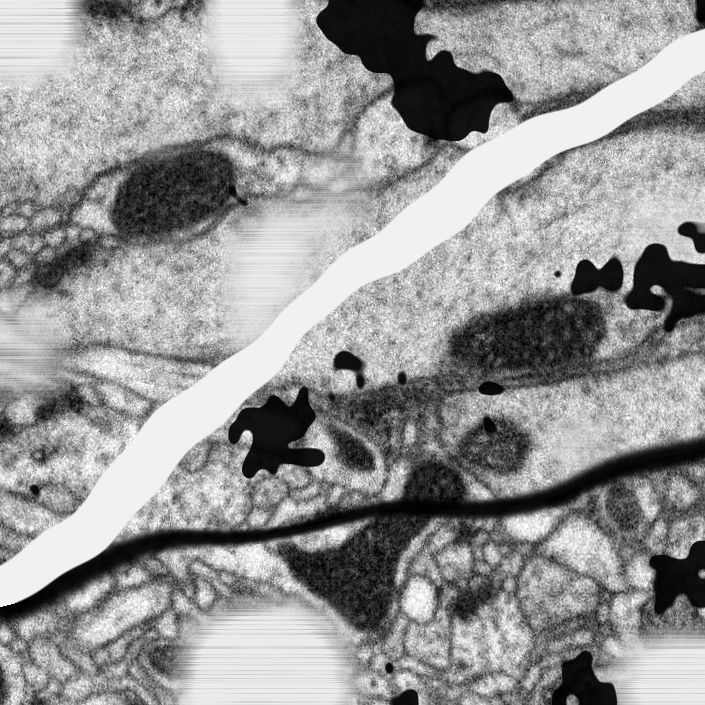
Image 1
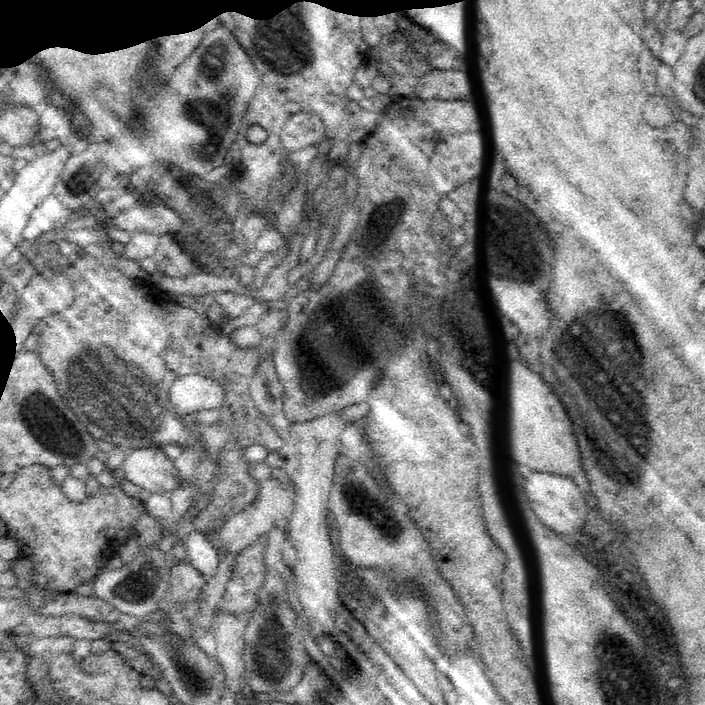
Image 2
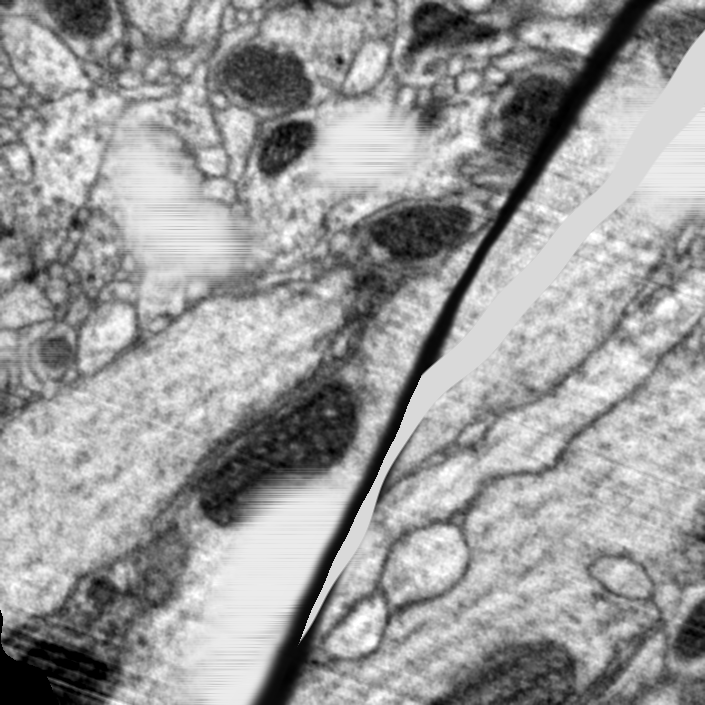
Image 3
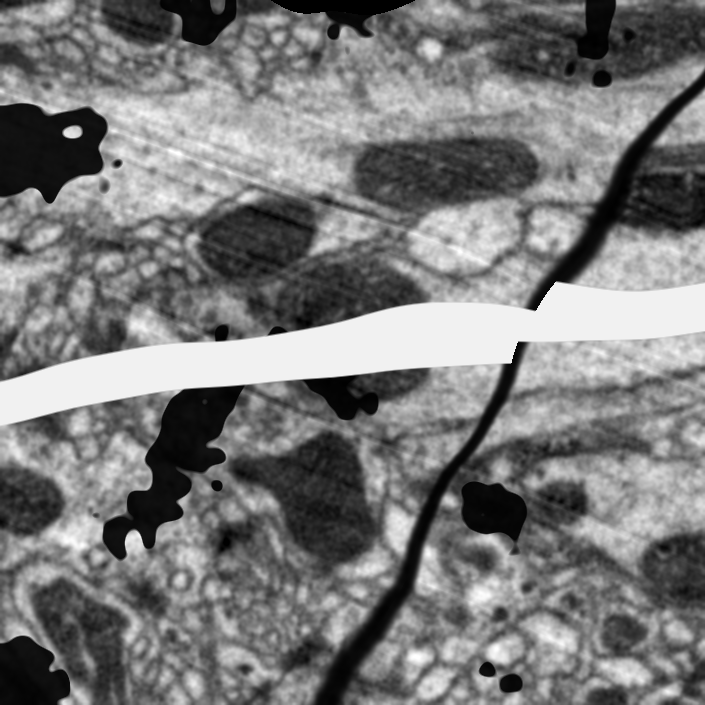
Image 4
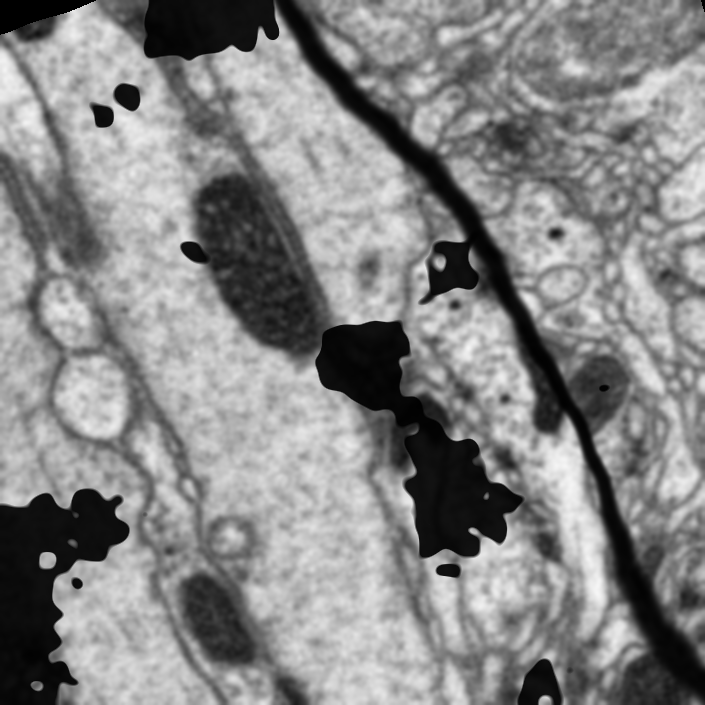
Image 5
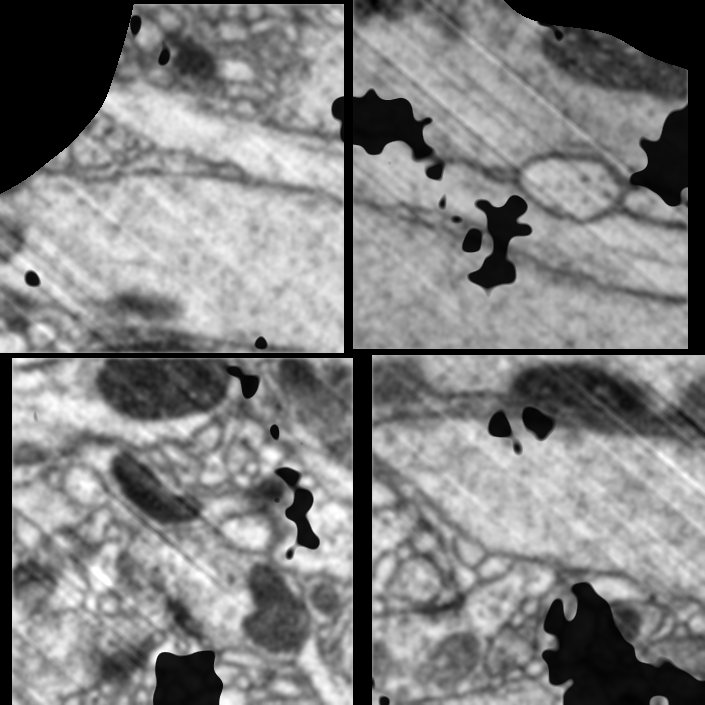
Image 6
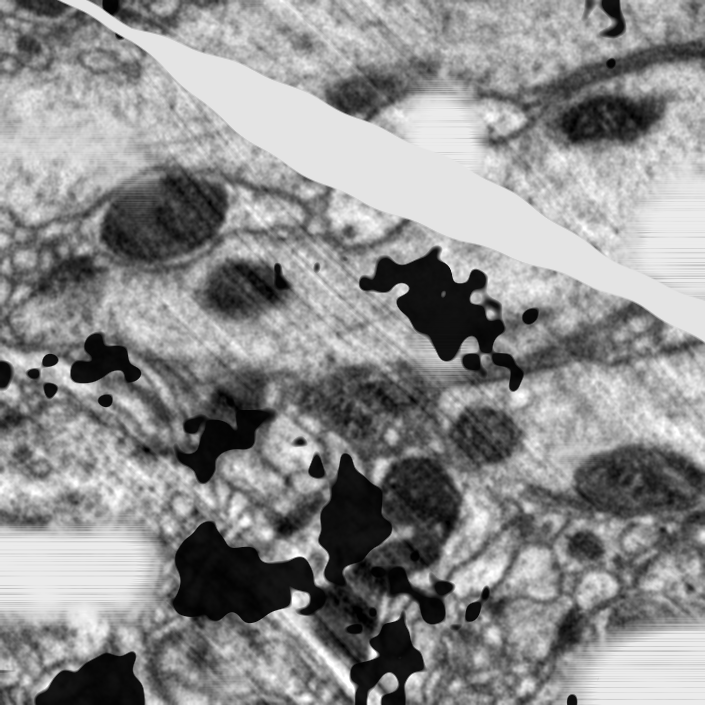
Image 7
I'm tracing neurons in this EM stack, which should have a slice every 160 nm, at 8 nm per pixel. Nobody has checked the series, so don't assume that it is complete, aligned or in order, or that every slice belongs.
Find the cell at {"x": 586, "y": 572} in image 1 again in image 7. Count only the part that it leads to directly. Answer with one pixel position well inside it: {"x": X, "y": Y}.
{"x": 533, "y": 575}

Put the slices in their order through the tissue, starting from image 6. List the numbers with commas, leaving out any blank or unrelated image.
6, 3, 5, 1, 7, 4, 2

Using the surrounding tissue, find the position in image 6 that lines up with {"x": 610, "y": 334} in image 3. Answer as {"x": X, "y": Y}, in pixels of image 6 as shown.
{"x": 265, "y": 178}

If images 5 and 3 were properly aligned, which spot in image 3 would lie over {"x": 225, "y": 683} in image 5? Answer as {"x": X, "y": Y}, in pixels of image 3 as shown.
{"x": 663, "y": 338}

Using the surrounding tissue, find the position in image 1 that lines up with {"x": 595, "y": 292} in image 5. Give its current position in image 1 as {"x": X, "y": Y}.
{"x": 411, "y": 666}

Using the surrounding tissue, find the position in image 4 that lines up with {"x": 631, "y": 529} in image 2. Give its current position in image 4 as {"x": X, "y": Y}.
{"x": 577, "y": 174}

